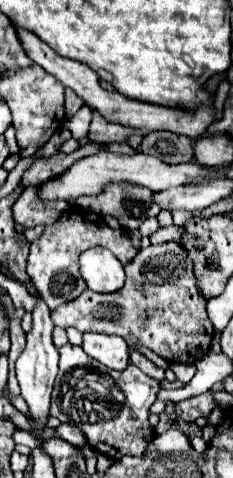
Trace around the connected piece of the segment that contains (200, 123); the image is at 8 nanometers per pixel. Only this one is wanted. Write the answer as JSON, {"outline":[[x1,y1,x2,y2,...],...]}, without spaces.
{"outline":[[16,25,16,31,20,33,20,43,24,45,24,53,28,53,28,57,44,67,50,75,54,75,64,87,72,89,78,97,84,99,84,103,92,109,96,109,100,115,104,115,108,121,112,123,120,123,120,125,126,125,126,127,134,127,134,129,144,129,146,133,152,133,152,131,170,131,170,133,176,133,176,135,186,135,190,139,198,139,208,127,210,123,214,123,214,107,200,107,198,111,190,113,190,111,182,111,182,109,168,109,168,107,158,107,158,105,150,105,150,103,140,103,140,101,132,101,132,99,124,99,120,93,116,91,106,91,100,87,98,83,98,75,84,63,80,61,74,61,74,59,68,59,68,57,62,57,58,55,54,49,50,49,44,41,40,41,36,35,28,33,28,29,20,29]]}

